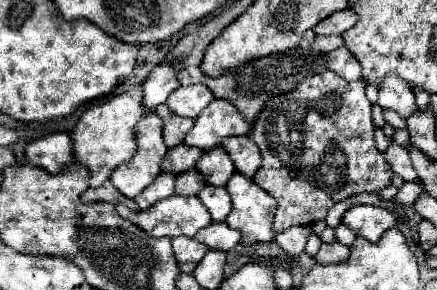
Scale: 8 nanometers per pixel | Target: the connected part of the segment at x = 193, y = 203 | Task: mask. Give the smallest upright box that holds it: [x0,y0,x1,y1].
[117,195,211,237]

